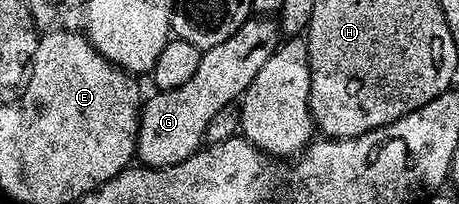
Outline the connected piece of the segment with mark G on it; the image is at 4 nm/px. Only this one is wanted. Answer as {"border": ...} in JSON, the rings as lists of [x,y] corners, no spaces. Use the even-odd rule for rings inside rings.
{"border":[[[250,19],[241,24],[231,39],[223,39],[223,43],[204,50],[199,71],[195,71],[183,87],[154,92],[154,97],[142,104],[136,160],[142,166],[162,169],[183,163],[192,153],[196,153],[202,148],[207,123],[211,123],[215,111],[234,104],[244,94],[251,79],[259,75],[259,67],[267,63],[278,44],[279,25],[276,20]]]}

